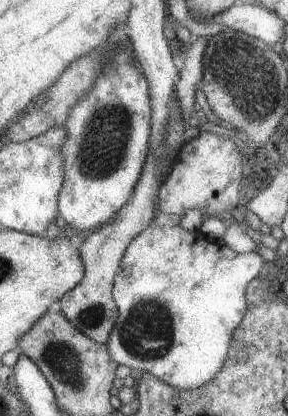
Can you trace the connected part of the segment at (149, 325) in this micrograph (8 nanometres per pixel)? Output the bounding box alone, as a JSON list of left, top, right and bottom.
[106,224,265,390]

